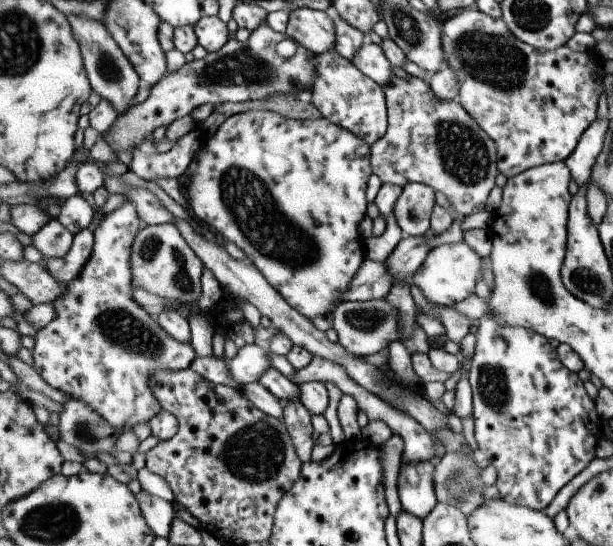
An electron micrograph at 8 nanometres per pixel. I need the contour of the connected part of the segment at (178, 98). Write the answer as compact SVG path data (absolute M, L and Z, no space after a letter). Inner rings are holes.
M266 21L262 26L252 31L246 42L230 39L220 51L210 52L204 59L186 63L180 69L168 73L156 83L156 86L149 87L150 93L143 103L134 103L125 113L119 114L112 126L101 136L115 154L120 153L120 151L134 151L140 146L146 146L146 140L158 127L167 129L178 119L187 117L196 107L205 103L211 103L215 106L221 102L246 103L246 101L252 100L265 100L272 94L291 92L298 95L301 90L308 91L310 86L314 85L315 69L318 68L315 65L315 57L315 54L299 45L294 38L288 37L286 33L276 32ZM284 41L296 44L296 53L292 57L284 57L278 53L280 43L284 43Z

